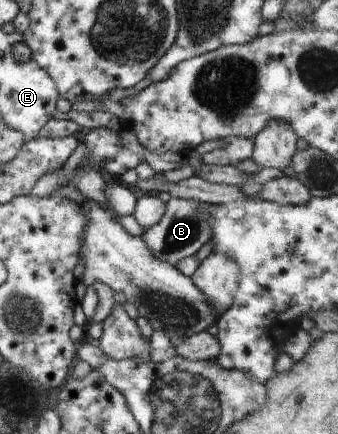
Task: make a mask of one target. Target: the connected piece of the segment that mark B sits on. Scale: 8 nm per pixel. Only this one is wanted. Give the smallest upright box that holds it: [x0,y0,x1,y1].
[142,198,213,264]

